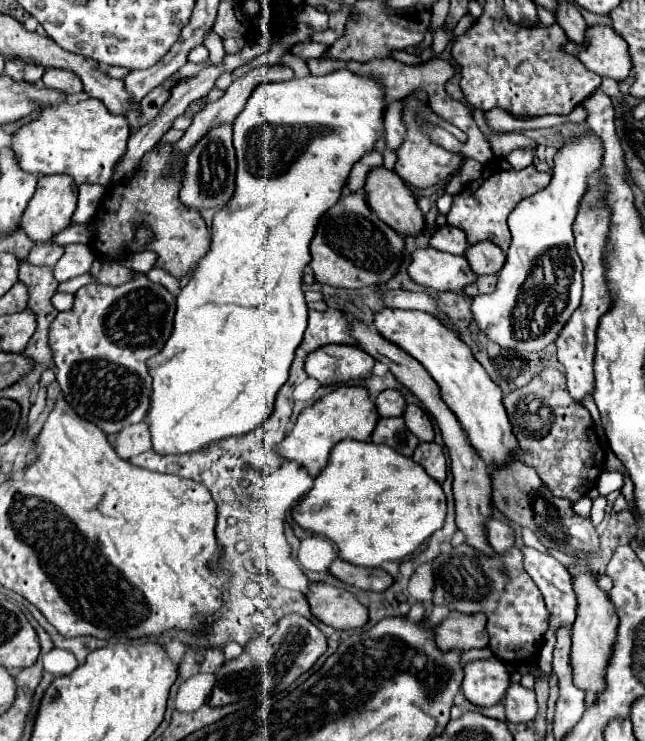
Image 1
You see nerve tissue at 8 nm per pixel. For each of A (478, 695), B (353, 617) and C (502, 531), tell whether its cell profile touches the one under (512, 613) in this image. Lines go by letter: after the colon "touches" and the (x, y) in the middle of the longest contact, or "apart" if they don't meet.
A: touches (499, 660)
B: apart
C: touches (504, 552)

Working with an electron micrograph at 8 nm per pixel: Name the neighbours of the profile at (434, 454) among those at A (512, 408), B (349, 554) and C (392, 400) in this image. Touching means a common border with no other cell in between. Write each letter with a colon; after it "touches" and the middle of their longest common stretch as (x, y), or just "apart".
A: apart
B: touches (425, 471)
C: apart

